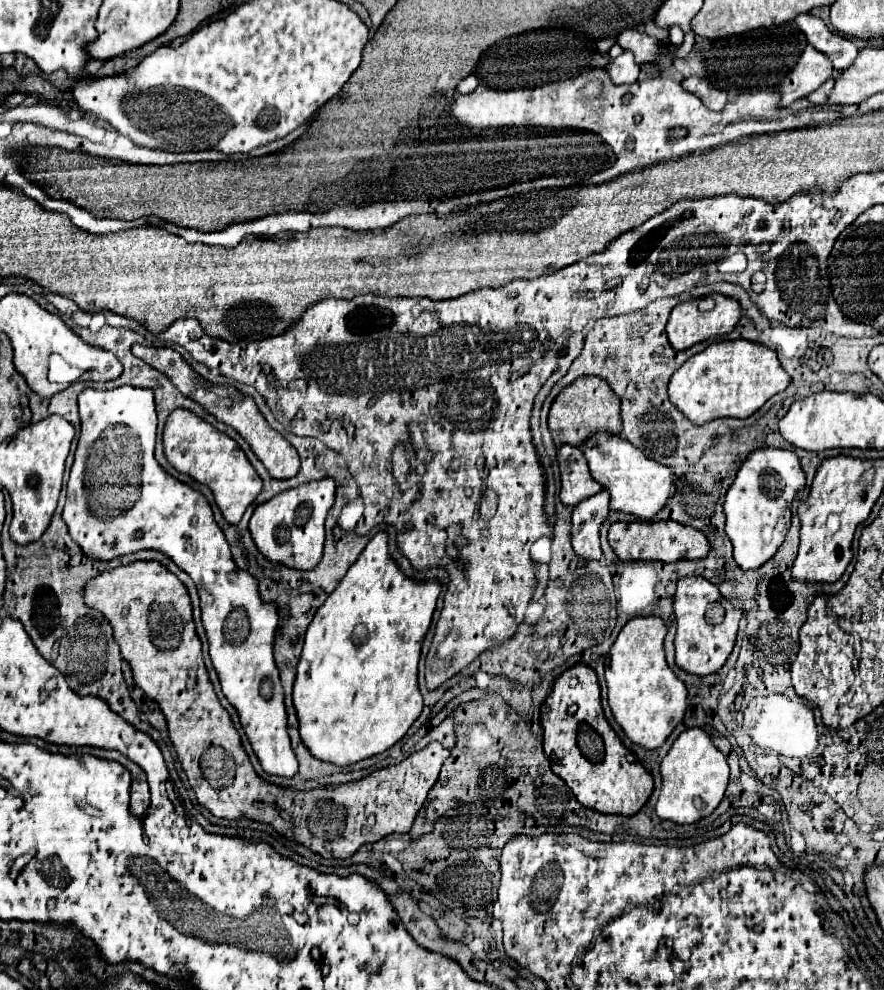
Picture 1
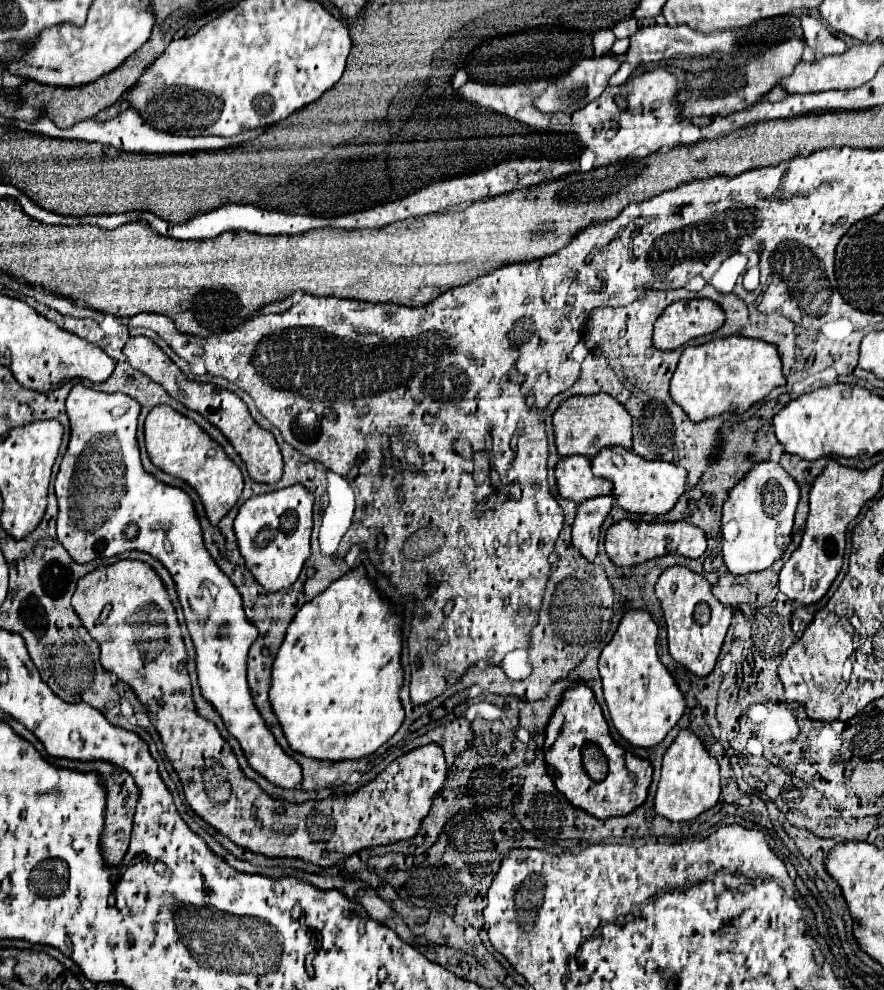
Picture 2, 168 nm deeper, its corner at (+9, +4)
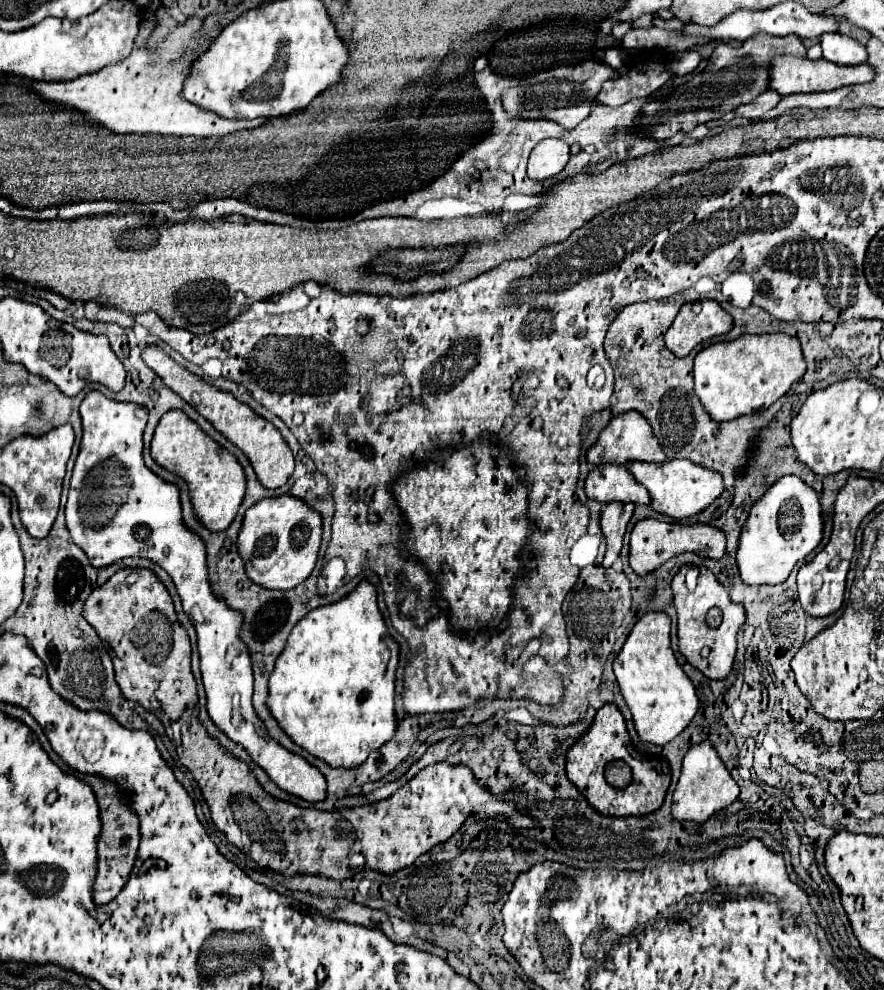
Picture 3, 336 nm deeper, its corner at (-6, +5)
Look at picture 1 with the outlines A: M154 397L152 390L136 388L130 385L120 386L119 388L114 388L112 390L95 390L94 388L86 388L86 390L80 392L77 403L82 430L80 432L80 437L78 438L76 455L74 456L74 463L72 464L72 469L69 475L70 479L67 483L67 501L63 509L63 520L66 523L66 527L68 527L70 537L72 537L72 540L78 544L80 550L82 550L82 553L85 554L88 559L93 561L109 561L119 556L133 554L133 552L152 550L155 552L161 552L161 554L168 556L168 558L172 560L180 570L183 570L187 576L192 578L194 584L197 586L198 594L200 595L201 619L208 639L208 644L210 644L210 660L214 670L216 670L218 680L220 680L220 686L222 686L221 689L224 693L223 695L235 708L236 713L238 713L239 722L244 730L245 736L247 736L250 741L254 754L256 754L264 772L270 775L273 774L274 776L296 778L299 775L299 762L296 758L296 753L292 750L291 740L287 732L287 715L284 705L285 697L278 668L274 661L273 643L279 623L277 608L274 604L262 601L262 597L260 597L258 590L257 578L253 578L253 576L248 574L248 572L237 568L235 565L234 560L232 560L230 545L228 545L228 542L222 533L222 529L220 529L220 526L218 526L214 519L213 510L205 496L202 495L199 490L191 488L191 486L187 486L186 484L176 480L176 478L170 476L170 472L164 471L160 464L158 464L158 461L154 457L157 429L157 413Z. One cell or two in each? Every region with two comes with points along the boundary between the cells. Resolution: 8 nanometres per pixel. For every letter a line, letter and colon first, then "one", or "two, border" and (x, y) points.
A: one

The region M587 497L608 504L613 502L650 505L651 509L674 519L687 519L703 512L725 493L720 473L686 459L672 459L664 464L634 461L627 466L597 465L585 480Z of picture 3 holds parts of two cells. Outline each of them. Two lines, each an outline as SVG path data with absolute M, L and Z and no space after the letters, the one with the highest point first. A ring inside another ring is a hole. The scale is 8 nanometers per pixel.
M672 459L664 464L648 464L634 461L627 468L638 483L648 489L651 497L650 507L658 513L674 519L687 519L703 512L725 493L725 481L720 473L686 459Z
M597 465L585 480L587 497L608 504L613 502L650 505L648 489L638 483L627 466Z

